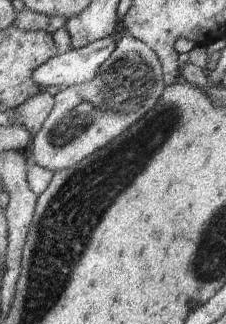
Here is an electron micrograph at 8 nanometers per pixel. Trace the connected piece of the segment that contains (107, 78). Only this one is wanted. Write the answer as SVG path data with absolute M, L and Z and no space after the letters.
M128 34L115 44L112 55L88 83L63 88L54 96L50 115L33 137L33 163L52 173L68 169L104 149L154 108L165 87L158 57L144 41Z

